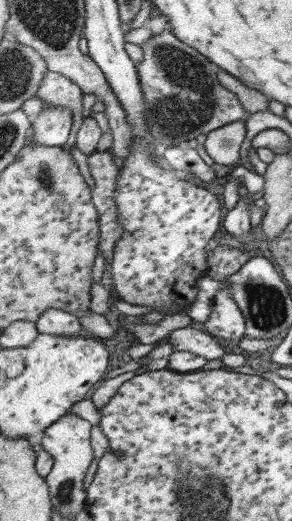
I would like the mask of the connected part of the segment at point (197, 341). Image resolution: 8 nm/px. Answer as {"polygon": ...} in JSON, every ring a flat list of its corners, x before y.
{"polygon":[[190,325,172,330,168,335,168,343,174,346,174,351,194,353,208,361,226,354,215,337]]}

